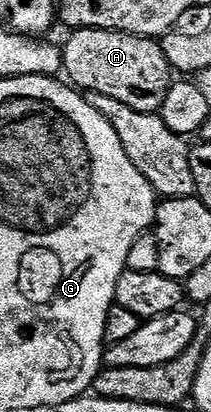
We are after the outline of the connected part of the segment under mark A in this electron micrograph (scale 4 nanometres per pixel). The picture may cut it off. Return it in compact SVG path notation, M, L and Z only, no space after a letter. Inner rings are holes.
M76 29L62 46L62 72L74 88L109 95L133 107L133 111L159 113L173 82L173 70L165 59L162 44L149 37L119 33L115 29Z

